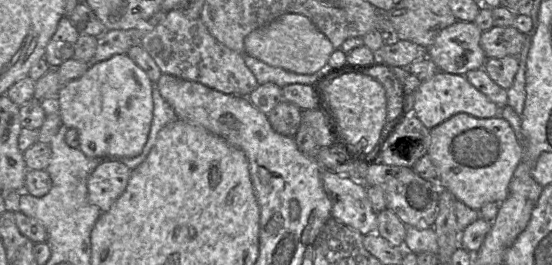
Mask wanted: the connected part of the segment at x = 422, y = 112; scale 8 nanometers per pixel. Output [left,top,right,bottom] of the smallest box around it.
[413,71,501,129]

